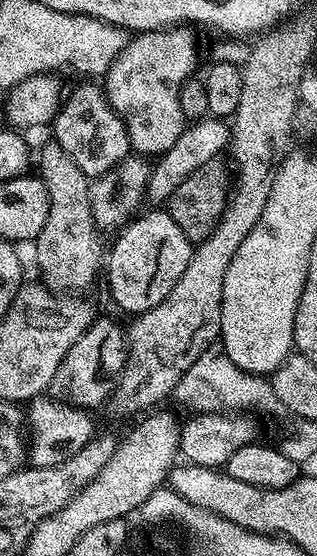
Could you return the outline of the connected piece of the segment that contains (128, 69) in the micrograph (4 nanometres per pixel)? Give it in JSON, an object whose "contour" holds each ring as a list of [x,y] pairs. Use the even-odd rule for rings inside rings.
{"contour":[[[167,26],[133,35],[102,77],[104,97],[122,118],[131,151],[145,158],[163,156],[184,133],[180,88],[193,79],[196,68],[196,36],[191,30],[188,26]]]}

